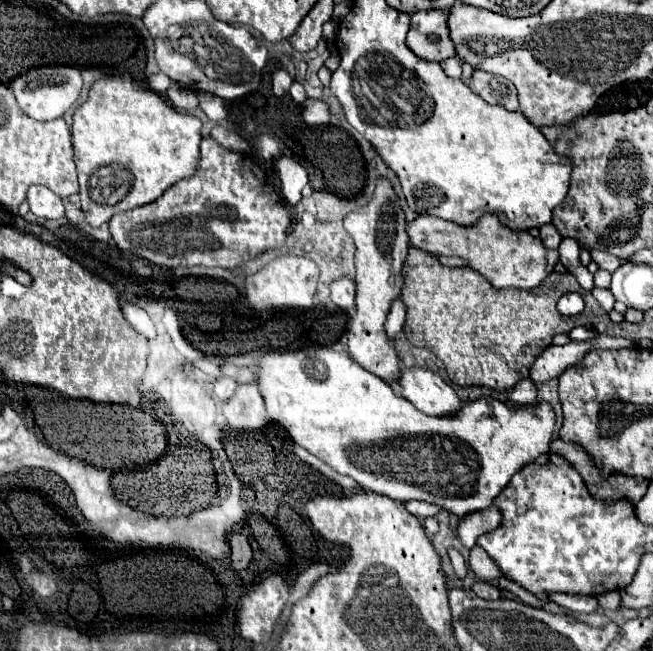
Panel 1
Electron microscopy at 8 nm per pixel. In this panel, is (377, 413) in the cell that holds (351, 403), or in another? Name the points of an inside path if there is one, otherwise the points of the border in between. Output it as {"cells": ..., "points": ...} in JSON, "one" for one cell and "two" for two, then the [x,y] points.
{"cells":"one","points":[[365,415]]}

